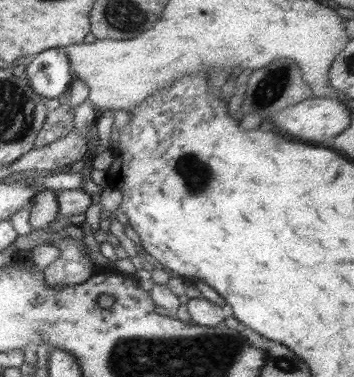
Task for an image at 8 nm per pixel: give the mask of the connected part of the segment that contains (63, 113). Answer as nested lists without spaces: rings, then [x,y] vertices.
[[[70,70],[71,78],[66,86],[66,92],[58,96],[59,106],[53,110],[47,111],[42,128],[33,142],[33,148],[40,148],[54,140],[64,137],[73,130],[73,114],[68,110],[68,93],[70,93],[70,84],[76,80]]]

